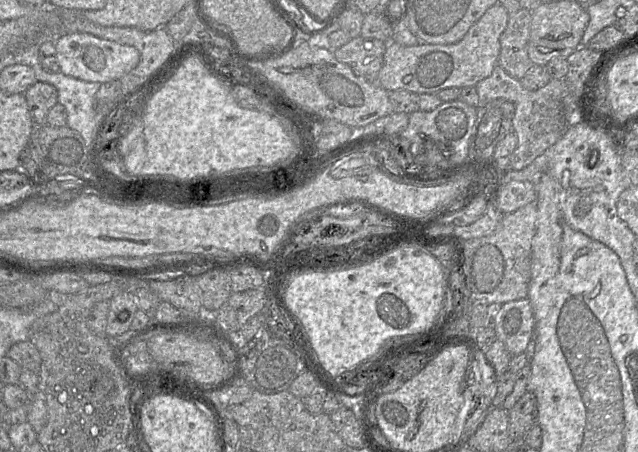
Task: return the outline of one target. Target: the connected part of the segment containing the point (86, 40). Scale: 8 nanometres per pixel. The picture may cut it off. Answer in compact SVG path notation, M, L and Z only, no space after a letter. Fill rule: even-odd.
M89 33L65 34L55 40L55 48L55 57L59 63L60 72L86 82L102 84L114 79L121 79L140 62L140 53L135 47L101 39Z

